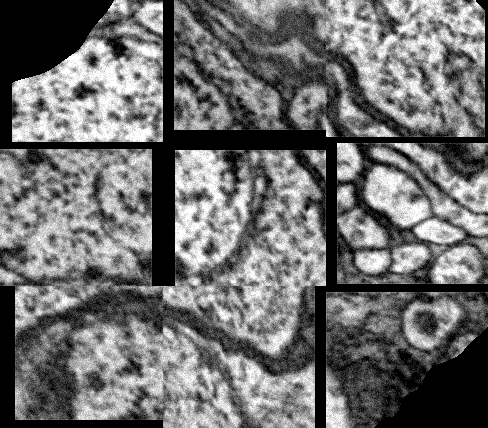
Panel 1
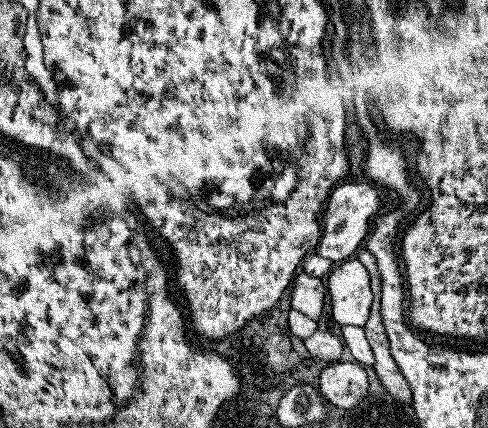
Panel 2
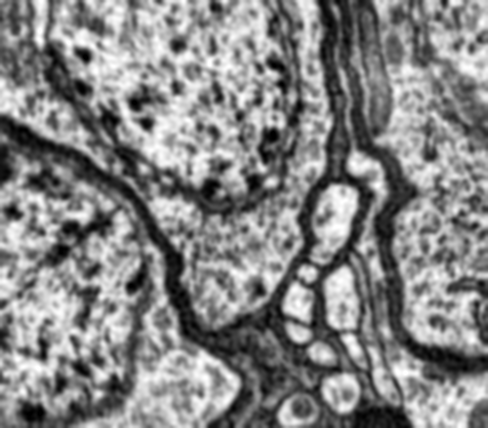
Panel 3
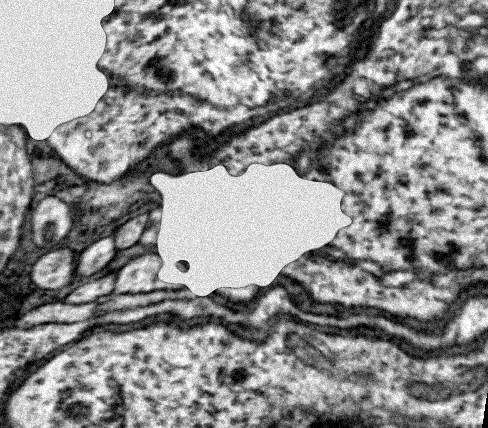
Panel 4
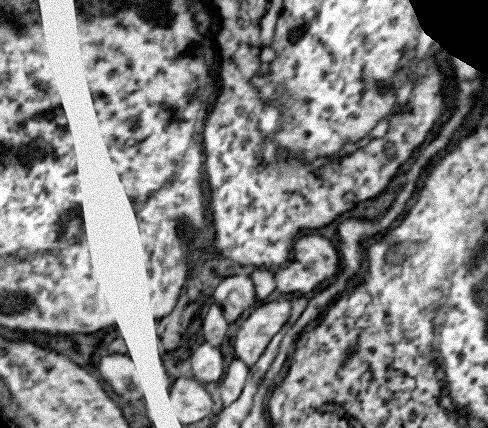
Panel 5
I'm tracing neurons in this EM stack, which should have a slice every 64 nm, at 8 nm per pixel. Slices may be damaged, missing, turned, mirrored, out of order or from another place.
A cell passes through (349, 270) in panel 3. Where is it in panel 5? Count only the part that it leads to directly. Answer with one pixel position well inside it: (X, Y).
(254, 335)

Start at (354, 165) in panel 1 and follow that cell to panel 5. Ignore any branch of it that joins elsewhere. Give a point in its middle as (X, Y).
(316, 260)

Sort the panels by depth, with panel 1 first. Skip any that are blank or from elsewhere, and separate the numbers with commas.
1, 2, 3, 4, 5

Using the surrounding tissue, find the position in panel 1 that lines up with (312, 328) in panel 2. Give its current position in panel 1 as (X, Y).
(384, 254)

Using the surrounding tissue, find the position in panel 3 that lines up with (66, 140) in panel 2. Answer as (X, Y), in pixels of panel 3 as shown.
(76, 139)

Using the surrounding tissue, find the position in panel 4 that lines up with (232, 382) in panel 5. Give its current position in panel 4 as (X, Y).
(93, 286)

